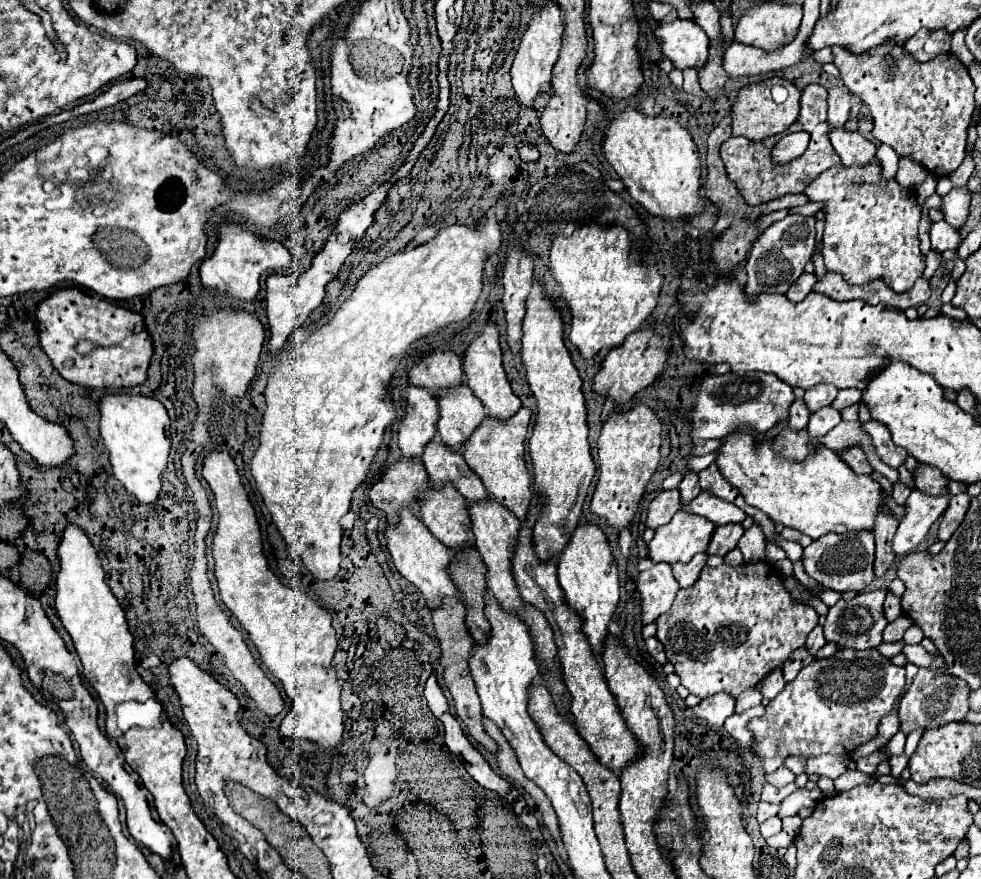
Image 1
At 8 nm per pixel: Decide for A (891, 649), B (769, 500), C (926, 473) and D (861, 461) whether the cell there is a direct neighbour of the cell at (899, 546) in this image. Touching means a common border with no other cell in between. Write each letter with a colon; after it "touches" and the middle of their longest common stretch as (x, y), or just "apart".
A: apart
B: touches (904, 513)
C: touches (930, 494)
D: apart

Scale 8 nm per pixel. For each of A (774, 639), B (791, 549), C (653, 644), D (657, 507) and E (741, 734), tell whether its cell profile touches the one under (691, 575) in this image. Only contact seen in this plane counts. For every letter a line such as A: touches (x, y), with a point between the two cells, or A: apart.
A: touches (696, 579)
B: apart
C: apart
D: apart
E: apart

